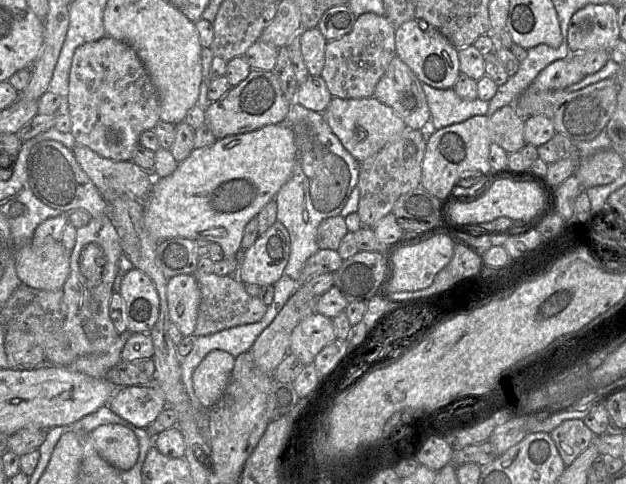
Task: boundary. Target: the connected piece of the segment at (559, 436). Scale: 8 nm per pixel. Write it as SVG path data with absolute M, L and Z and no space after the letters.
M579 419L564 421L552 430L550 436L566 467L571 465L596 437L583 420Z

